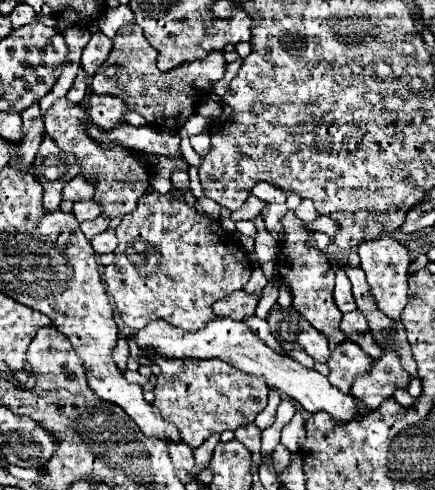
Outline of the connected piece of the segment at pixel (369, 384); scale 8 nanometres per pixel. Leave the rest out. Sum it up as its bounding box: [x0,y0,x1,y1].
[350,349,410,409]

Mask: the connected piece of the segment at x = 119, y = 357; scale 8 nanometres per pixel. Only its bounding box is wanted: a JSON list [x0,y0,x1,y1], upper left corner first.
[114,339,130,371]

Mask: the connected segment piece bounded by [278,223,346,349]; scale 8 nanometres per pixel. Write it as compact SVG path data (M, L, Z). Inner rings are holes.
M298 223L288 225L284 231L282 239L282 253L284 253L284 263L280 265L280 277L290 285L292 295L294 295L294 309L300 311L312 327L316 327L320 333L324 333L330 341L330 349L336 349L340 341L344 341L344 333L340 333L340 319L342 313L338 311L332 291L334 291L334 271L328 265L328 259L324 253L318 249L308 249L306 247L308 231L300 227Z

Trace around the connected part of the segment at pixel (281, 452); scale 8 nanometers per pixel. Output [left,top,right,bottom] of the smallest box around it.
[272,445,290,473]

